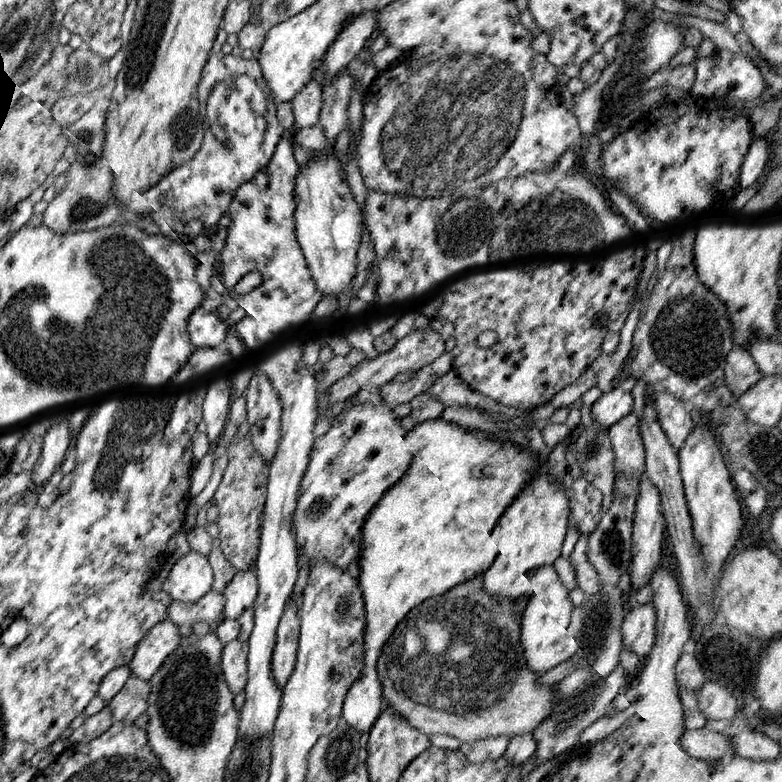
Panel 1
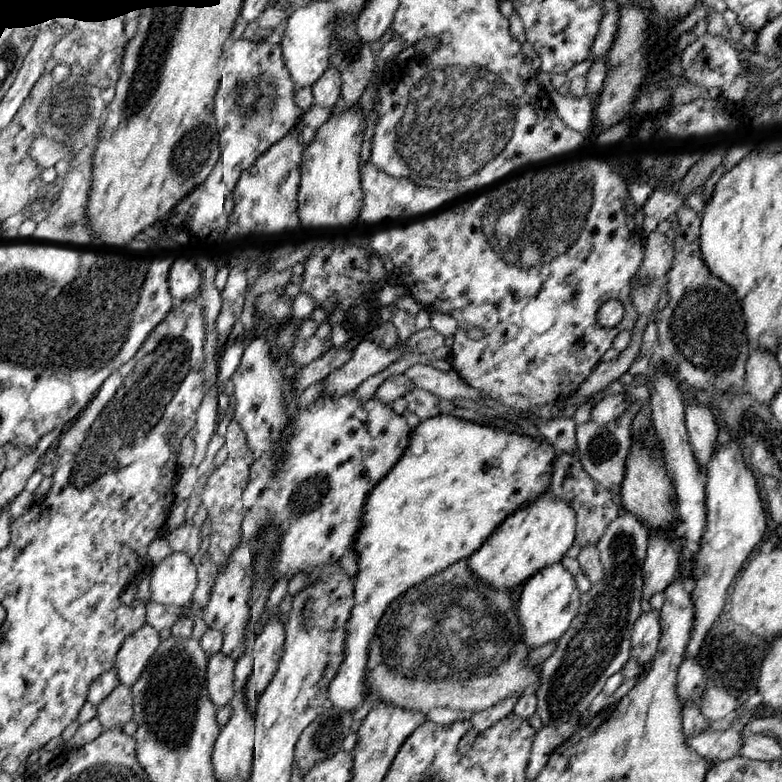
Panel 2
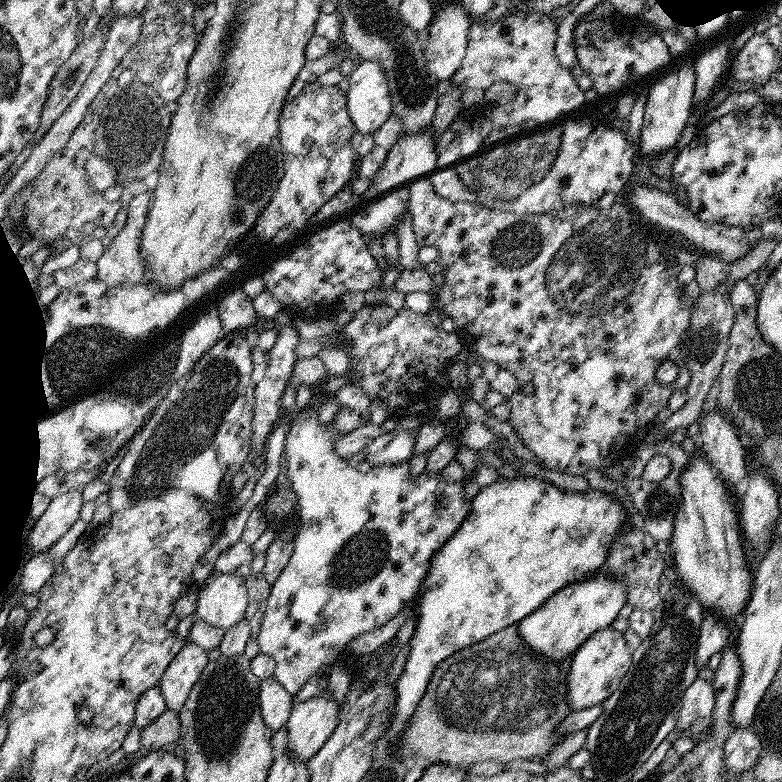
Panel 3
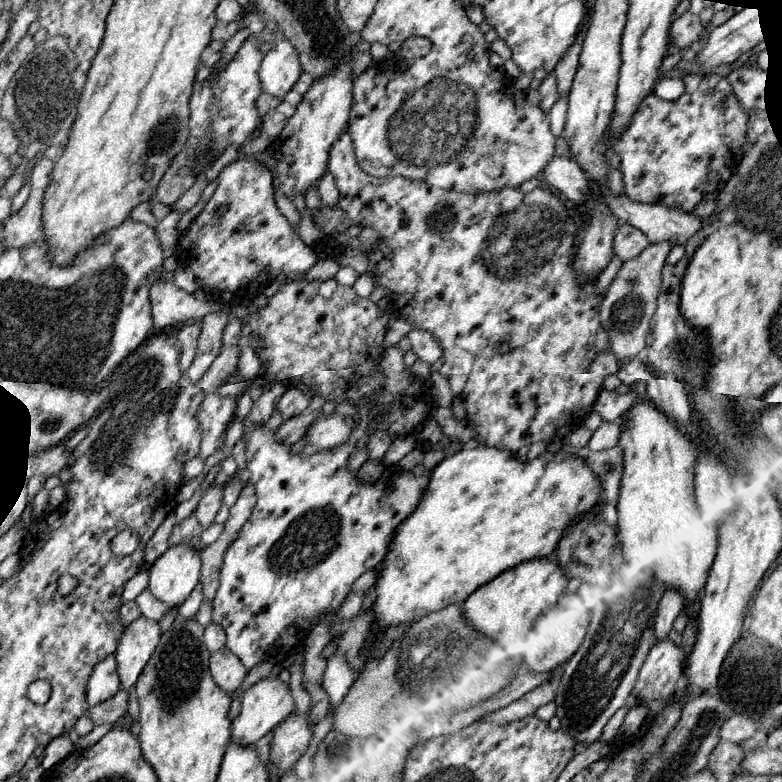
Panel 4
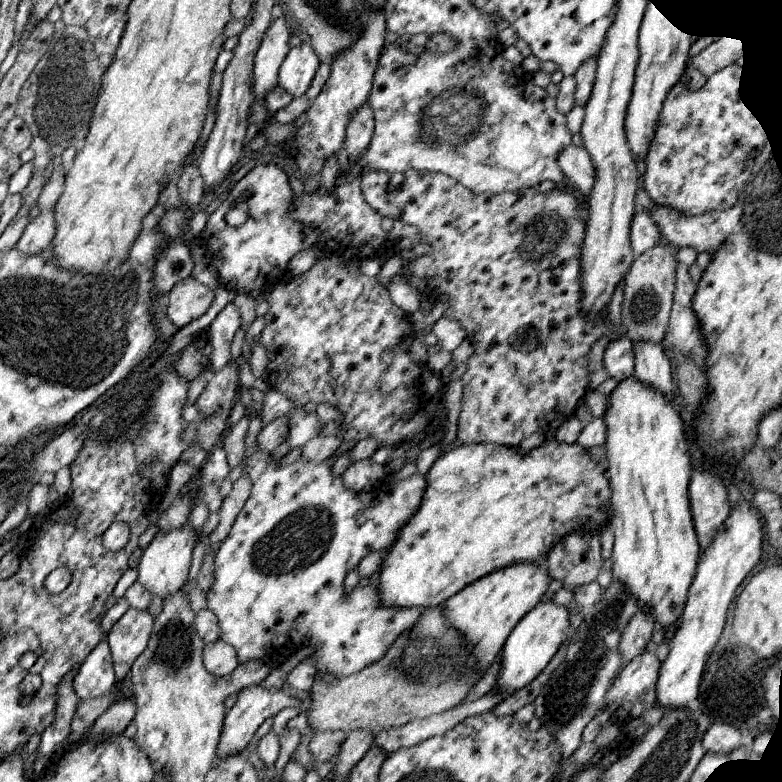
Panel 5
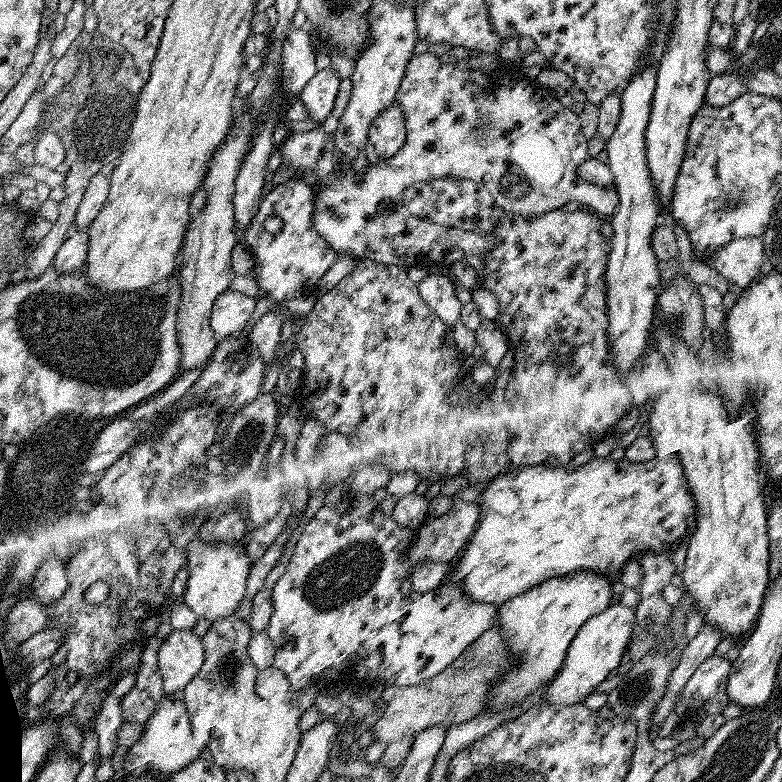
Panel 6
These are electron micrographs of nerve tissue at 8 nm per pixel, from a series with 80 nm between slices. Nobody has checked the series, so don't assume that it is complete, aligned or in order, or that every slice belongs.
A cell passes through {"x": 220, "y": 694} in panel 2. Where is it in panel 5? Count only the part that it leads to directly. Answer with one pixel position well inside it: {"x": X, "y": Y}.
{"x": 220, "y": 657}

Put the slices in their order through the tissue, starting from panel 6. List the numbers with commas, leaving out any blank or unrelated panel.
6, 5, 4, 3, 2, 1

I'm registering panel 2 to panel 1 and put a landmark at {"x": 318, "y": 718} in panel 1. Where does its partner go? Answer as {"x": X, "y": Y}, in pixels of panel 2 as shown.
{"x": 301, "y": 710}

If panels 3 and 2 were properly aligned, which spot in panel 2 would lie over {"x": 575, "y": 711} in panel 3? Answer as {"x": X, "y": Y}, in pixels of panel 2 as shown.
{"x": 520, "y": 654}

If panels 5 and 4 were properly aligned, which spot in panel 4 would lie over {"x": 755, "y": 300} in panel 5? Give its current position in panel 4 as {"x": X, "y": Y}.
{"x": 736, "y": 305}

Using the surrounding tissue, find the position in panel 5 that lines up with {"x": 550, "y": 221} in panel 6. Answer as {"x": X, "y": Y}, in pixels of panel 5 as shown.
{"x": 518, "y": 208}

